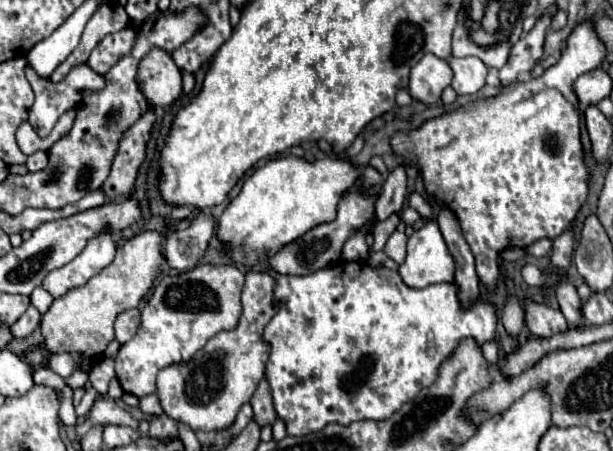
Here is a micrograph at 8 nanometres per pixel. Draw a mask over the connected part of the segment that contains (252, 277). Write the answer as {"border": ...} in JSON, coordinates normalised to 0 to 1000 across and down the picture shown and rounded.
{"border":[[[406,599],[393,656],[396,696],[383,732],[347,745],[308,803],[272,812],[256,834],[256,878],[266,918],[285,936],[302,936],[318,958],[367,953],[383,936],[396,896],[403,896],[432,829],[439,767],[429,758],[429,727],[445,705],[445,612]]]}

